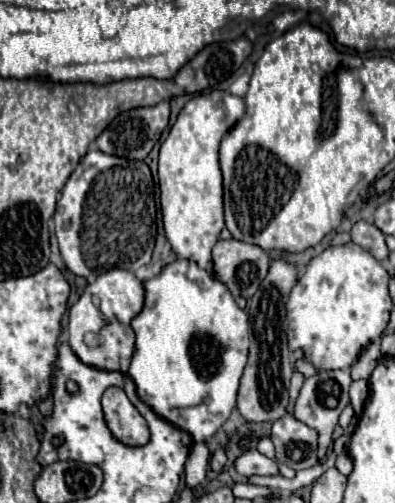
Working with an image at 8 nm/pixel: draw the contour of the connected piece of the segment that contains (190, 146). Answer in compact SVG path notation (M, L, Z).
M212 91L206 95L192 97L182 111L178 113L176 123L172 125L168 137L160 147L160 163L158 163L158 177L160 177L160 203L162 203L162 221L166 237L172 245L172 251L178 257L194 259L198 267L212 271L212 247L218 241L220 231L224 229L223 207L223 177L220 171L219 146L224 133L242 119L246 111L244 99L236 97L226 91Z

